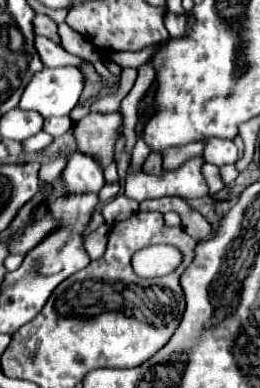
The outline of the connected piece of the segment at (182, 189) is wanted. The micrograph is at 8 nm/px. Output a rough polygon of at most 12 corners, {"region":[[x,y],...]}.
{"region":[[204,156],[176,170],[126,174],[124,194],[142,202],[208,196]]}

